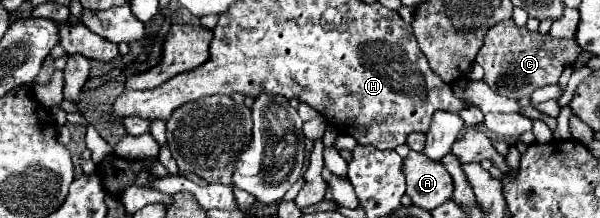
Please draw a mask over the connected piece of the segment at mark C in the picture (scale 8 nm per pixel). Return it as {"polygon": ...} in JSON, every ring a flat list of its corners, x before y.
{"polygon":[[505,20,493,26,487,36,485,44,481,46,475,62,483,66,485,76,483,80,489,84,493,92,505,98,529,98,537,88,547,84,555,84,563,72,565,64,573,64,581,46,575,40,555,40,549,34,541,36,539,32,529,32,527,28,517,28,513,20]]}

